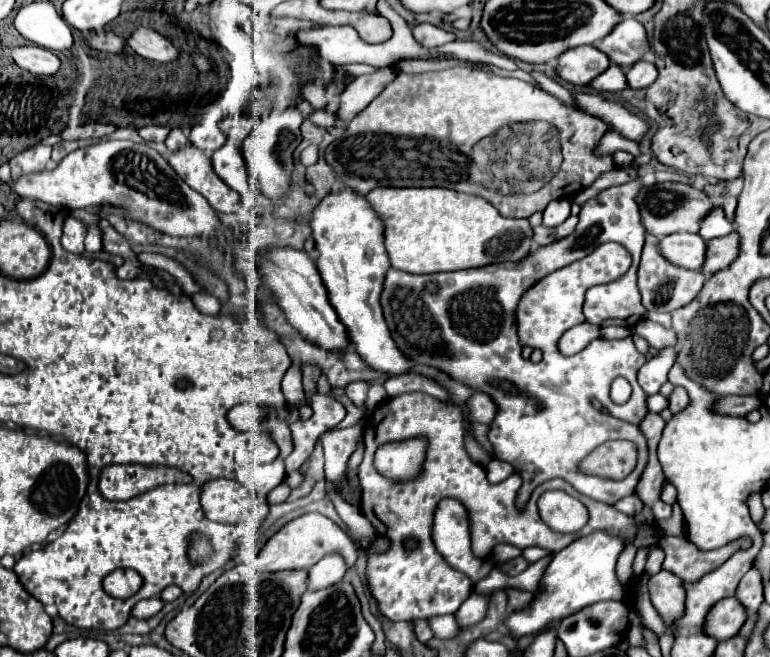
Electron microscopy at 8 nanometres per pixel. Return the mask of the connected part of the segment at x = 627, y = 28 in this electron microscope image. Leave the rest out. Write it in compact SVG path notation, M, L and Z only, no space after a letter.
M630 16L622 18L614 30L594 46L600 48L600 52L604 52L612 64L618 64L624 70L628 70L650 50L644 26Z

